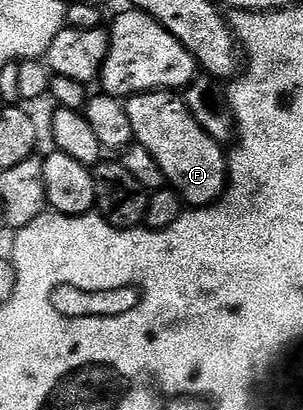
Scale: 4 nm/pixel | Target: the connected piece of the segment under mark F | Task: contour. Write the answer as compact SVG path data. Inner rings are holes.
M175 91L143 92L127 97L126 114L134 126L135 143L146 146L162 166L165 181L192 208L206 208L224 195L228 183L228 162L225 149L190 114L183 99Z

